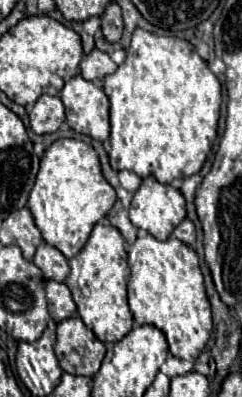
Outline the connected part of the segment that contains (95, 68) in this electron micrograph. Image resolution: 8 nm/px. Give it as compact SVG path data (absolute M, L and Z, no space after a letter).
M91 50L83 60L81 60L81 64L79 64L79 68L81 68L81 76L85 78L85 80L91 80L91 82L95 82L95 84L103 84L103 78L107 76L107 74L111 74L111 72L115 72L117 70L117 64L109 58L109 54L107 52L101 52L101 50Z

